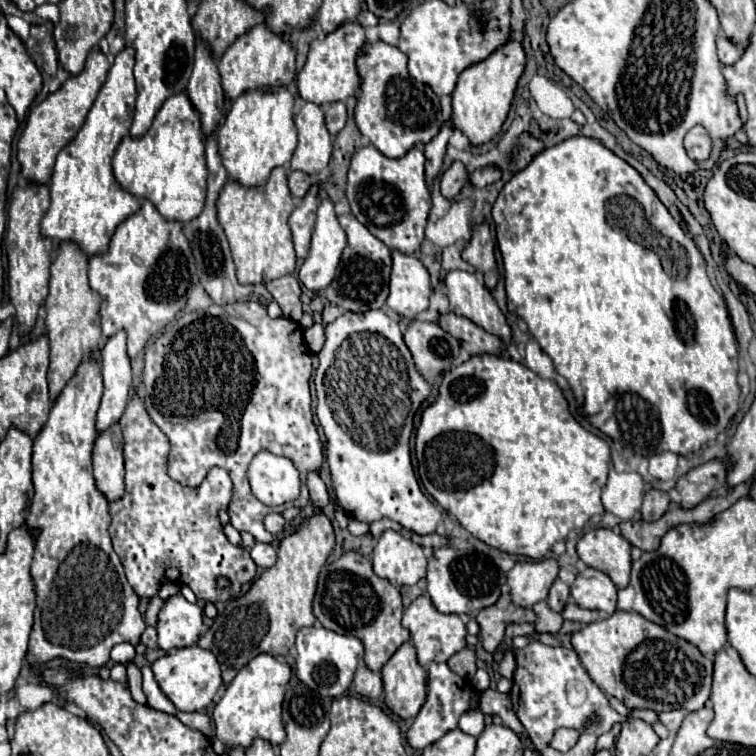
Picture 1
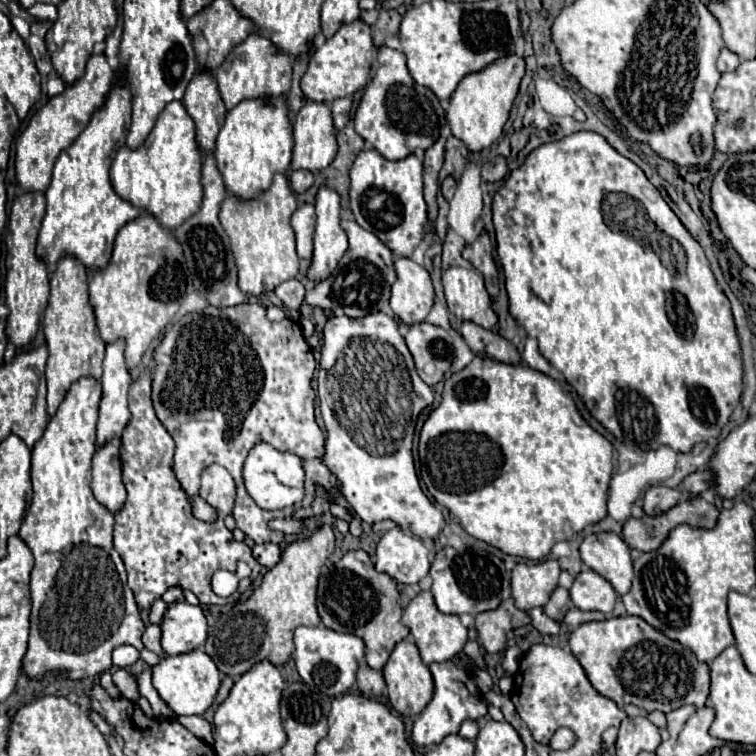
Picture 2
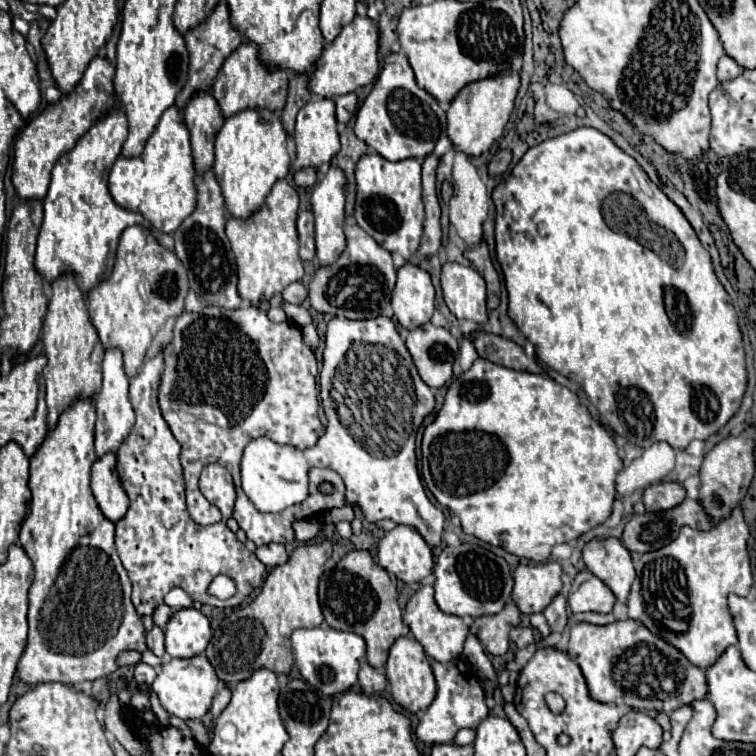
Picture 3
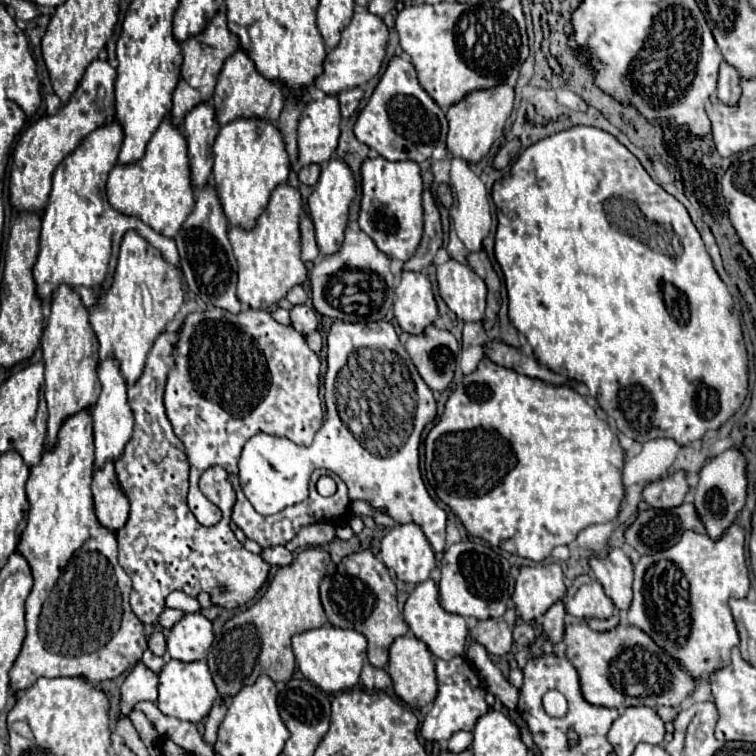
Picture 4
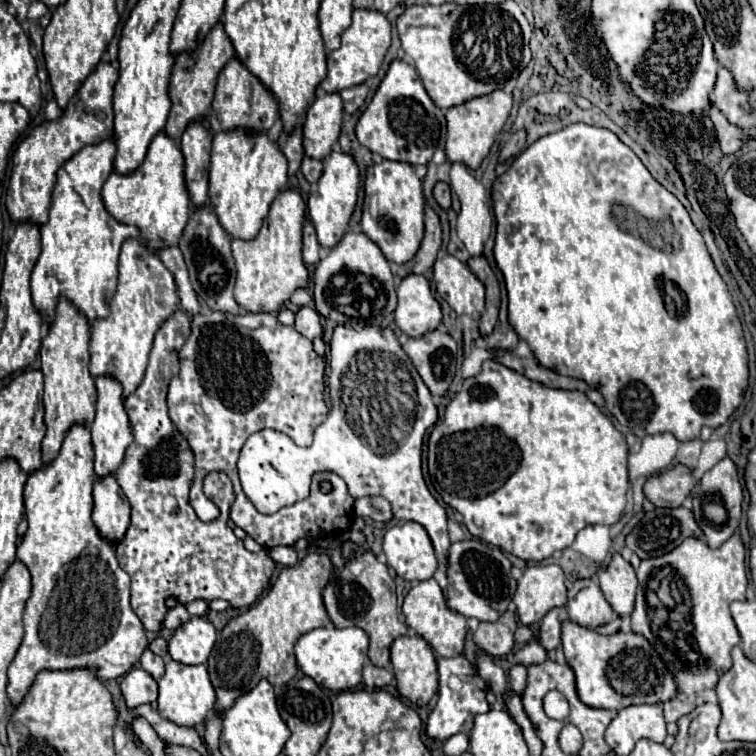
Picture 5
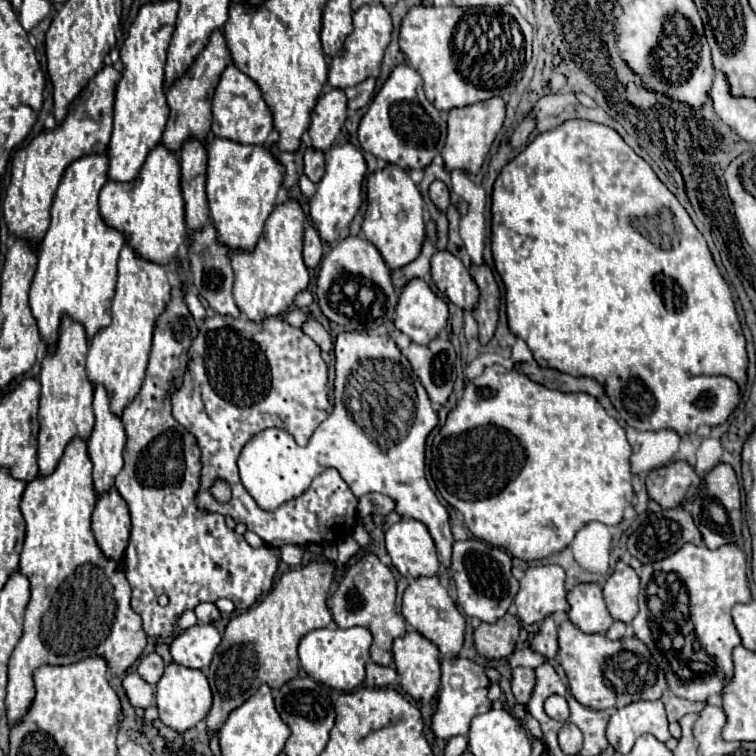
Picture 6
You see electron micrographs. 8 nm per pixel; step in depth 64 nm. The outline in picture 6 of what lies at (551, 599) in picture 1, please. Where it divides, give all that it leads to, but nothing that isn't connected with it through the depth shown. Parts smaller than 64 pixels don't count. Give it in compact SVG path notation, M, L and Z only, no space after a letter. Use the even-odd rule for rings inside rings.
M552 614L540 624L540 632L534 636L530 646L536 652L540 652L546 660L556 656L556 652L558 652L558 626L556 626Z

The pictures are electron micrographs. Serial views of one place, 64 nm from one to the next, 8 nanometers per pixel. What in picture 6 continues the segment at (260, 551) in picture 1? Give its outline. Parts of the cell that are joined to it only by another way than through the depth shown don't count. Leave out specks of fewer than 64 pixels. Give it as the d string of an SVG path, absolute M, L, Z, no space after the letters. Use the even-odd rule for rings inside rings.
M282 546L282 548L278 548L276 554L288 566L298 566L302 562L302 548L300 546Z

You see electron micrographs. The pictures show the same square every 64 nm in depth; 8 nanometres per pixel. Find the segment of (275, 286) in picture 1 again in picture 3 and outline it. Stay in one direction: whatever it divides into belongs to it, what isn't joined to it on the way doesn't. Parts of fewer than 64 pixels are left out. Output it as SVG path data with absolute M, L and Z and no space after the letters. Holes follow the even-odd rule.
M292 282L292 284L288 284L282 292L280 292L280 296L286 300L286 302L290 302L290 304L302 304L304 302L304 298L306 298L306 288L300 284L300 282Z

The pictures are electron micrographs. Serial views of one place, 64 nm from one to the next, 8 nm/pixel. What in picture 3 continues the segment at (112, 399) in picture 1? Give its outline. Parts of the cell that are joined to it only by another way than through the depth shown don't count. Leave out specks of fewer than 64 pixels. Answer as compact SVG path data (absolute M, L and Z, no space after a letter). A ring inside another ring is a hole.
M108 348L104 362L102 362L102 390L96 396L96 454L102 456L106 452L116 452L120 442L128 436L128 430L134 422L134 410L128 400L128 376L124 374L122 366L122 352L118 348Z

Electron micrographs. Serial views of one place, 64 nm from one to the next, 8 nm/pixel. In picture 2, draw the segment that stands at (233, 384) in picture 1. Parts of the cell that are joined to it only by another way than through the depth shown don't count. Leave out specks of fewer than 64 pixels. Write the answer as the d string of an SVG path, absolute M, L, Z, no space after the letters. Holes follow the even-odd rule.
M242 302L238 306L228 306L228 308L206 306L200 314L198 312L184 314L178 322L168 326L152 358L154 358L152 406L162 426L176 442L174 466L172 466L174 476L178 478L182 488L188 494L192 494L192 498L198 498L202 470L210 464L224 466L232 474L236 482L236 492L238 492L236 504L234 504L236 528L240 528L256 544L264 544L264 542L280 544L284 540L284 534L272 532L268 528L268 520L274 516L290 518L292 514L292 508L282 508L276 512L262 510L244 488L242 466L244 466L244 460L248 458L248 452L258 442L272 444L280 452L292 452L302 458L302 468L306 472L306 482L304 482L306 494L302 500L304 508L310 506L316 484L326 486L328 494L332 494L332 488L338 488L334 474L330 474L330 470L322 462L324 436L314 420L314 390L312 390L312 376L314 376L316 362L310 346L304 340L302 328L296 320L284 318L280 322L272 322L268 320L266 308L260 302Z

